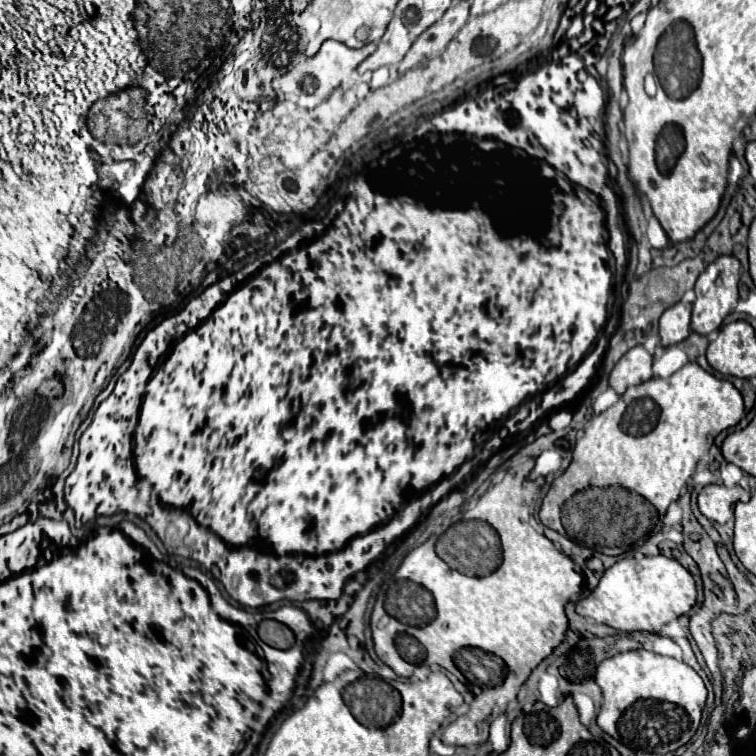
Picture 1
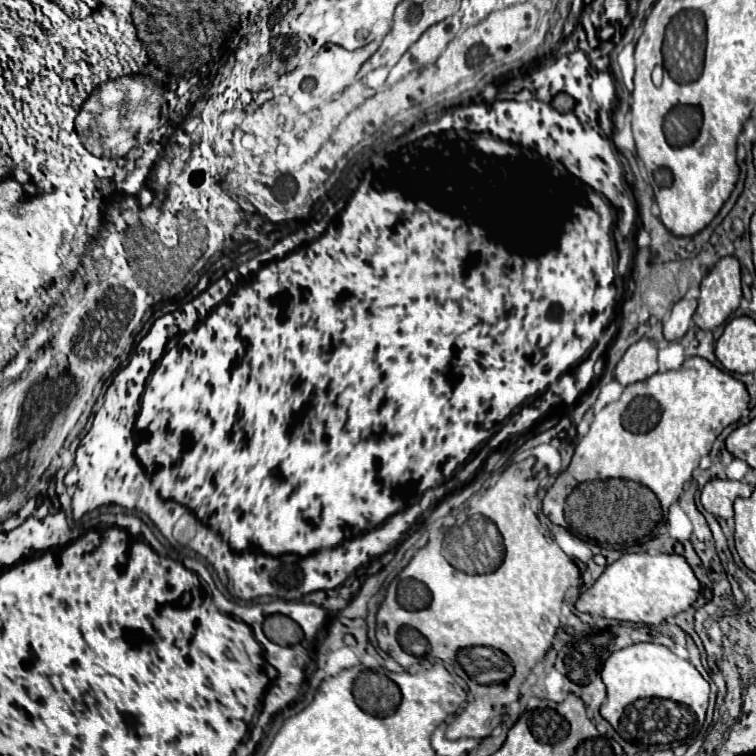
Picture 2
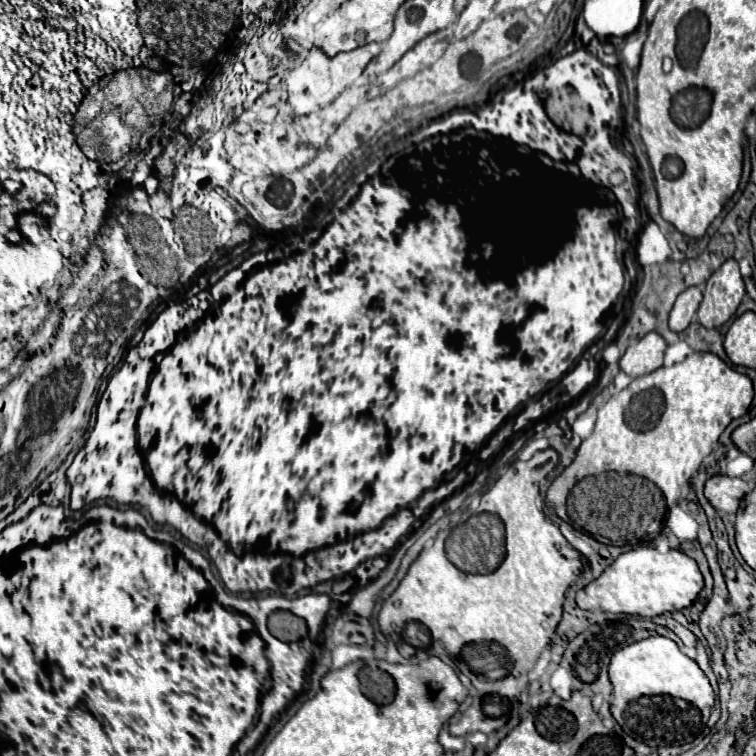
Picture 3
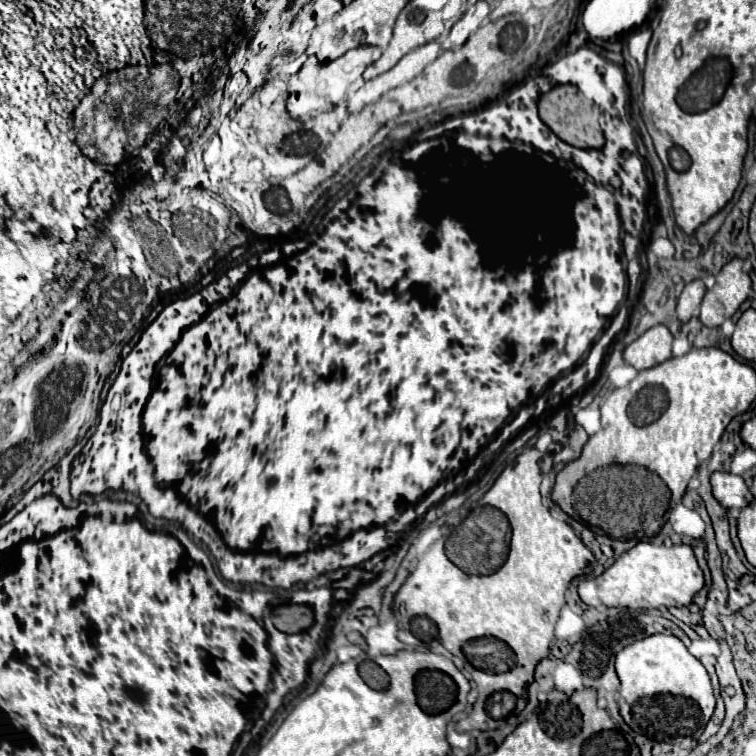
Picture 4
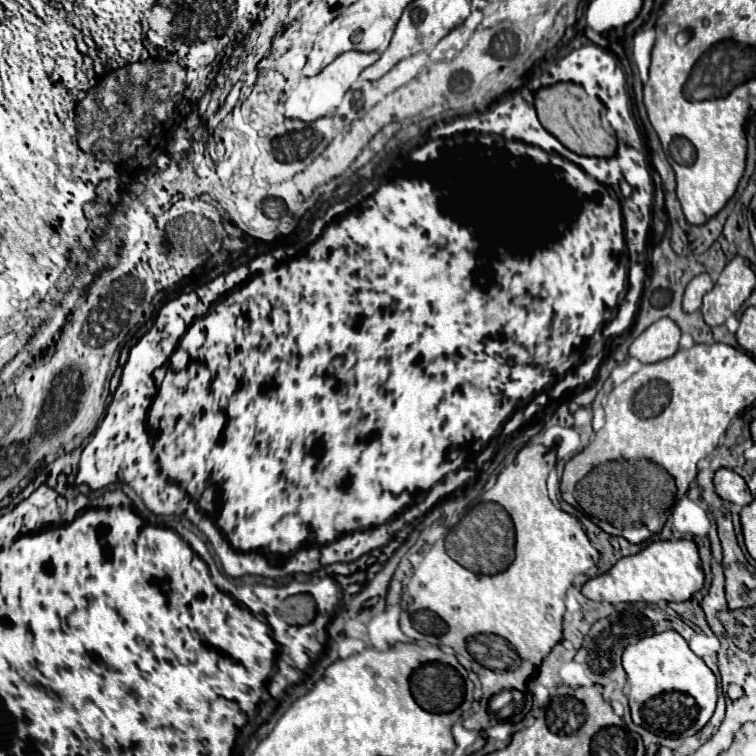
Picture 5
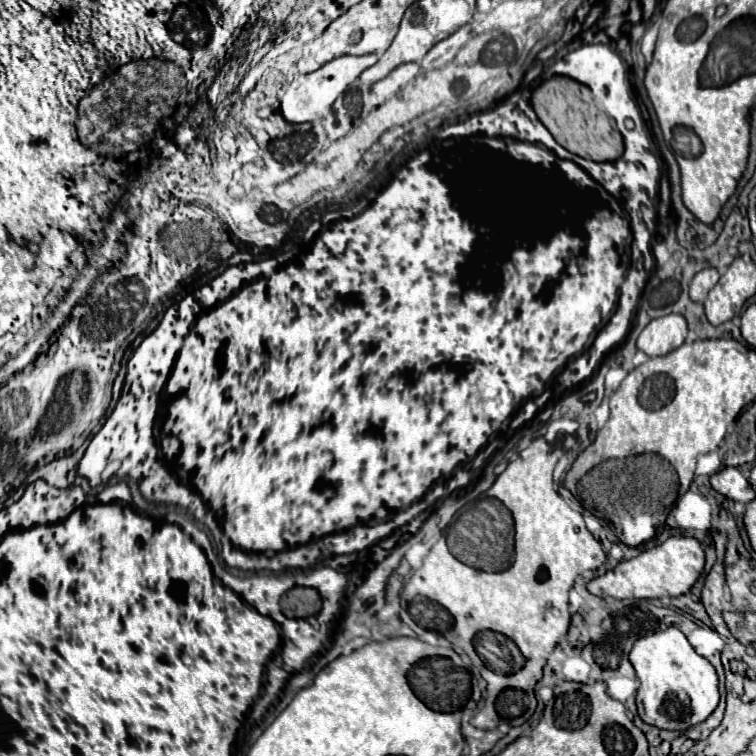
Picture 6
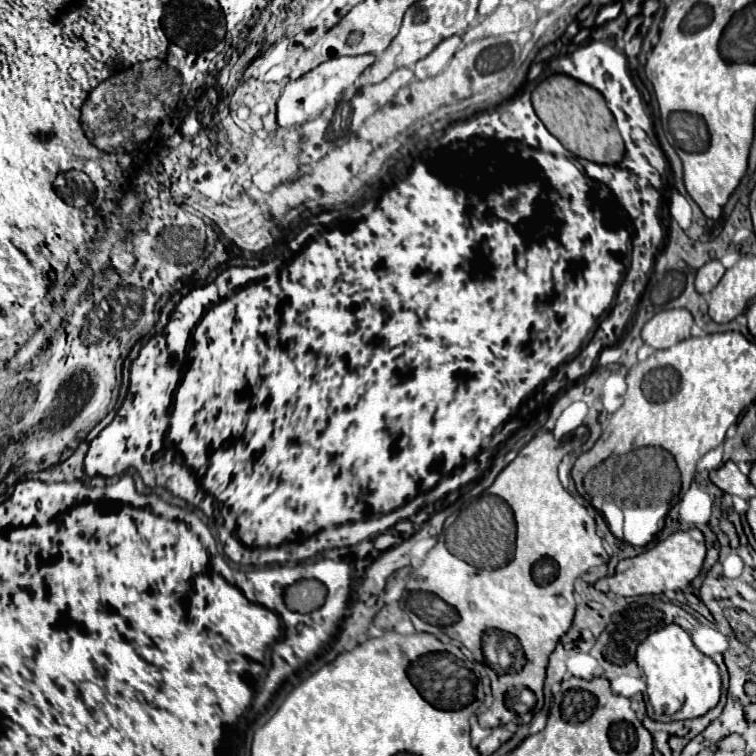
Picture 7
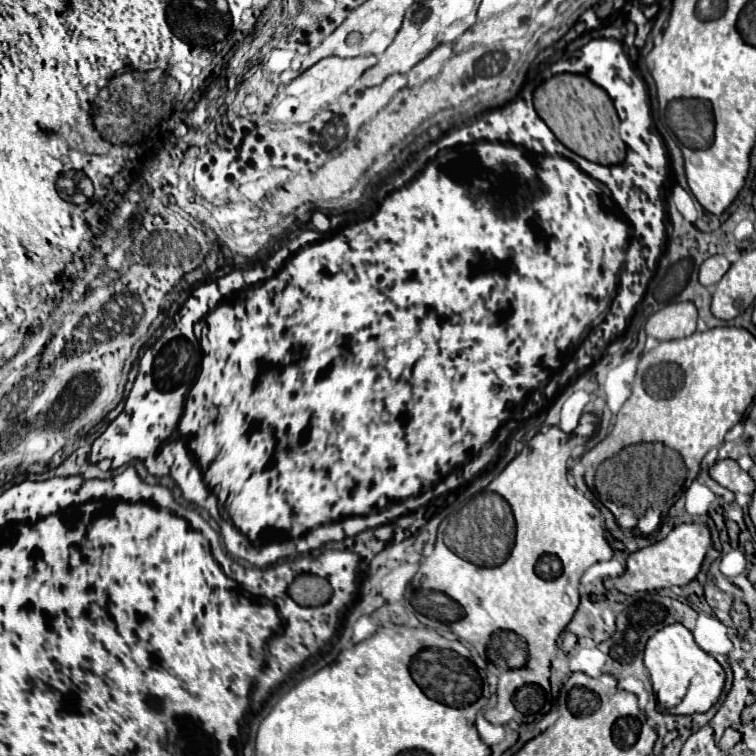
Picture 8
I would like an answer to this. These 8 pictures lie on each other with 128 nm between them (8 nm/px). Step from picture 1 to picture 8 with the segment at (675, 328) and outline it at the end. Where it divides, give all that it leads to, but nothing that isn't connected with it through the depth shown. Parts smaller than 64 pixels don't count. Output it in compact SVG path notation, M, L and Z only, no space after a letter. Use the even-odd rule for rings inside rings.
M720 254L718 256L710 256L700 266L700 284L704 284L704 286L718 284L728 268L730 268L730 262L724 256L720 256Z

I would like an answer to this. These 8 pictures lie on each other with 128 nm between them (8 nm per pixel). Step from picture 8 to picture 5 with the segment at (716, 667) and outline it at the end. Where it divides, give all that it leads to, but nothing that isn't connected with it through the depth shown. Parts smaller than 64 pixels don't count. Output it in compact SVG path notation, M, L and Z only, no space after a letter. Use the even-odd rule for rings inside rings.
M666 630L630 644L622 652L622 666L630 686L628 704L632 722L648 732L668 738L688 738L700 732L714 714L718 700L716 676L678 632Z

